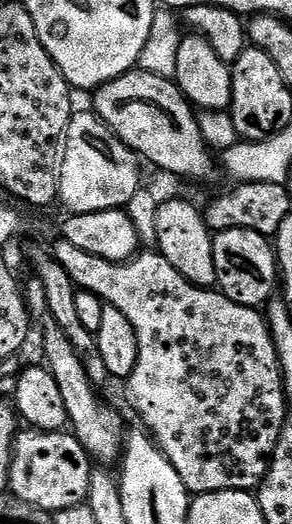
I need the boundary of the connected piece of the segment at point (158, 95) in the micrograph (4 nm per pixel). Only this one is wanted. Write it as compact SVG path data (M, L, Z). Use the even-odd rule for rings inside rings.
M132 70L103 84L94 96L95 115L101 117L109 130L113 130L113 134L146 163L148 160L161 171L184 176L187 180L201 178L210 172L213 152L202 138L196 109L174 79Z

